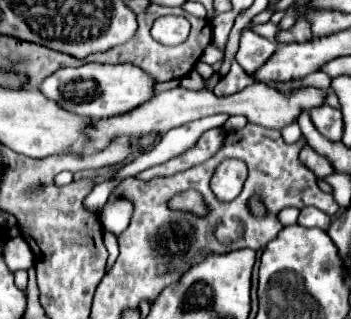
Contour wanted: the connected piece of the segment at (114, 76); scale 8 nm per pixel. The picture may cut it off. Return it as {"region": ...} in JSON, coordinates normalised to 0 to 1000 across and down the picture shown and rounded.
{"region":[[[245,197],[217,216],[165,216],[142,241],[131,241],[131,254],[114,266],[114,285],[199,354],[222,354],[256,373],[308,373],[330,367],[336,354],[370,354],[376,342],[410,329],[410,317],[427,317],[444,298],[439,273],[444,248],[376,197]]]}

